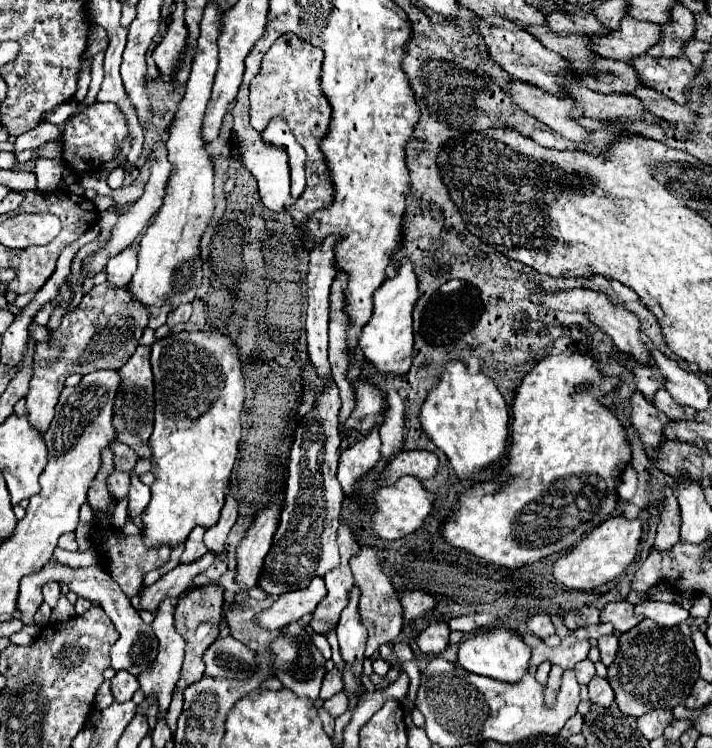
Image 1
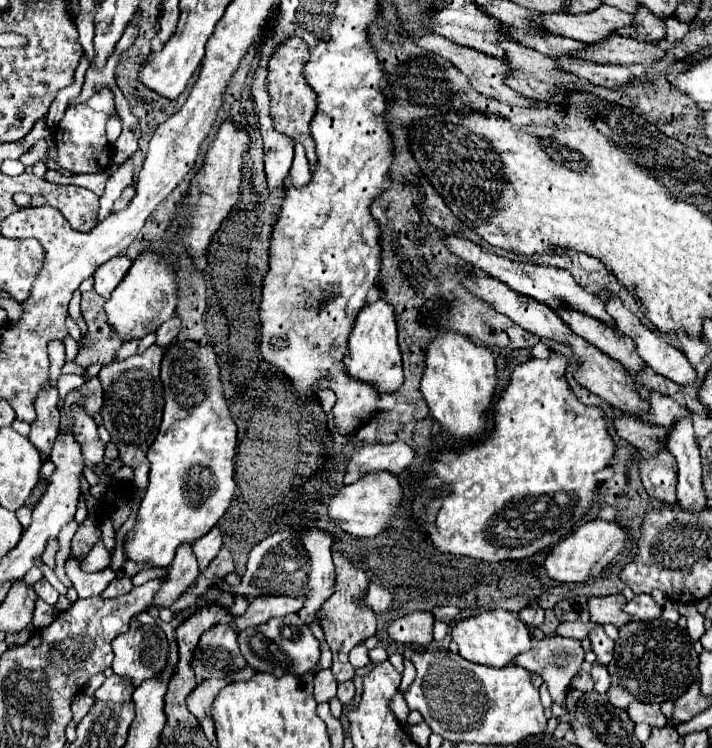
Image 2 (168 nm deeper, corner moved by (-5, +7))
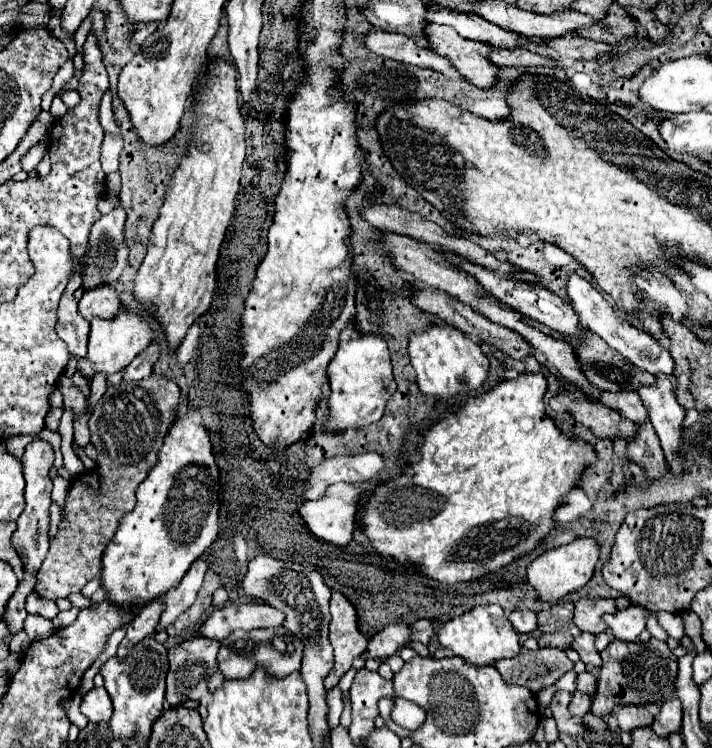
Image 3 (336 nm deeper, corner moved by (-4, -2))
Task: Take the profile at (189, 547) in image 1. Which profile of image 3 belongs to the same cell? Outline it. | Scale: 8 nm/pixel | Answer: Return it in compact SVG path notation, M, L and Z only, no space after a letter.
M160 600L160 602L154 602L152 606L148 606L148 610L140 610L140 618L134 618L134 620L126 626L126 636L124 636L124 640L120 642L118 652L116 652L116 658L118 658L118 660L124 660L124 658L128 656L128 652L132 650L132 646L138 644L142 638L154 634L162 610L164 610L162 600Z

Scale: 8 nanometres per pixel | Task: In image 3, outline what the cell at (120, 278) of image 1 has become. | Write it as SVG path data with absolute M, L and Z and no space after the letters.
M100 288L100 290L88 290L84 292L82 300L78 302L78 312L84 320L102 318L112 320L120 312L120 300L114 288Z

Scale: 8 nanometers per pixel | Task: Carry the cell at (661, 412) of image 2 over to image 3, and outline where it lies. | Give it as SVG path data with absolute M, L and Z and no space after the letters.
M600 392L600 402L612 406L632 422L644 422L648 418L648 412L640 404L640 398L636 398L636 392Z

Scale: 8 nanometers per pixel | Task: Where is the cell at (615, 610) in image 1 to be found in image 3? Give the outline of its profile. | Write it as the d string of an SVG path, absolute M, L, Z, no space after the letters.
M578 598L574 602L576 610L574 610L574 624L582 630L582 632L590 632L590 634L600 634L606 632L608 628L604 626L604 610L602 606L594 606L594 602L590 598Z

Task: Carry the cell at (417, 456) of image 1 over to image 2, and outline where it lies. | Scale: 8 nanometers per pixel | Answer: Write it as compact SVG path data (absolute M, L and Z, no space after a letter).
M395 441L389 445L383 445L383 443L363 445L361 449L353 451L343 483L347 485L353 481L359 481L359 477L375 471L401 473L415 461L415 457L417 457L415 449L405 441Z

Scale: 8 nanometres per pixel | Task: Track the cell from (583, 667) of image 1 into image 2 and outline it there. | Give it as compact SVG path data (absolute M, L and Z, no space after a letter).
M579 671L579 673L577 673L577 677L573 677L571 687L579 689L579 691L583 691L583 693L593 691L593 679L591 679L591 675L589 675L587 671Z

